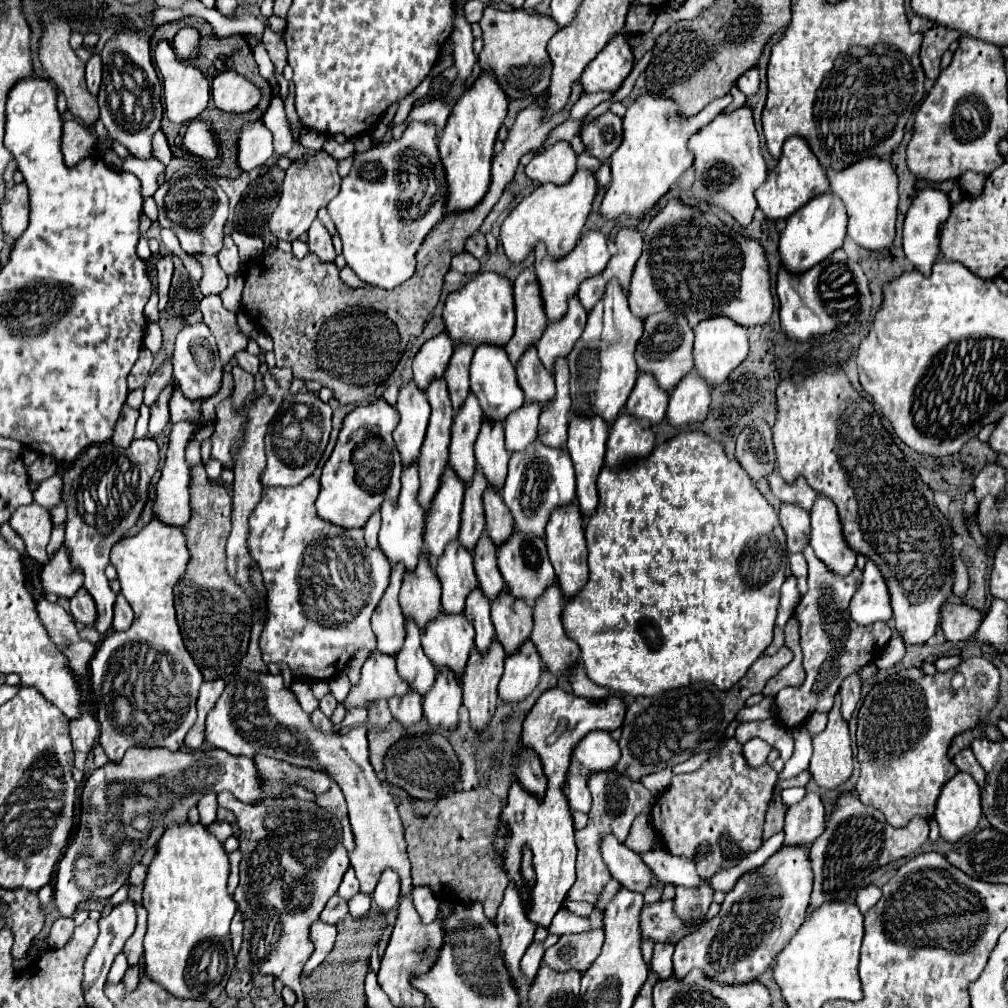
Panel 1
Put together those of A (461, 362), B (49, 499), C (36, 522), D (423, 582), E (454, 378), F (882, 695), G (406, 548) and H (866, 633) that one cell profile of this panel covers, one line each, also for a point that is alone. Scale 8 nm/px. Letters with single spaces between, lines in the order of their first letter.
A E
B
C
D
F
G
H

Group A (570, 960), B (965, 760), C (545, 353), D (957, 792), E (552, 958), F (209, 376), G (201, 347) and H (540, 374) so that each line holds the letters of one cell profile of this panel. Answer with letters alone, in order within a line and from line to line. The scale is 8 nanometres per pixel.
A E
B
C
D
F G
H

